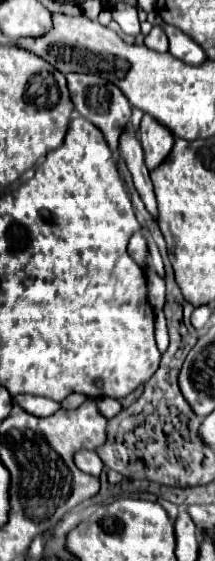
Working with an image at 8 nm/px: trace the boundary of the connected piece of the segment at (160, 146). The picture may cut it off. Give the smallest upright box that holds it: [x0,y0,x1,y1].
[139,117,173,171]

